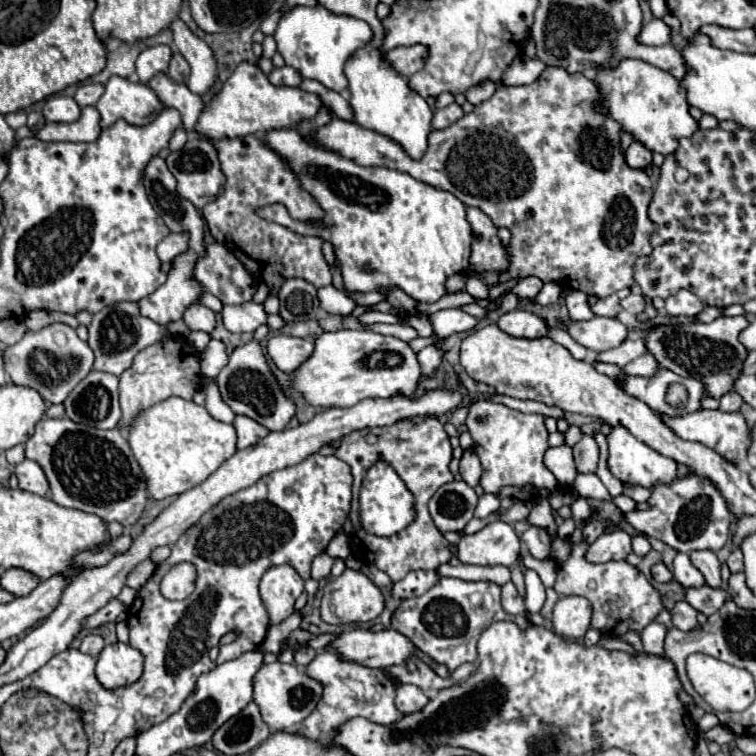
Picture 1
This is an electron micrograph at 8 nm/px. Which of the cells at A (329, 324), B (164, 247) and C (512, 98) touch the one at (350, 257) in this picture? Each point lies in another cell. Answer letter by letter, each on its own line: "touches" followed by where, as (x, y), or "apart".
A: apart
B: apart
C: touches (386, 167)

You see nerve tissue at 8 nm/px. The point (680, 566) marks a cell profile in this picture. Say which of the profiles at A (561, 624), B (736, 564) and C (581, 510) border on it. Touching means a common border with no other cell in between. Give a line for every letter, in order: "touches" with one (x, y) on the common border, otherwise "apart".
A: apart
B: apart
C: apart

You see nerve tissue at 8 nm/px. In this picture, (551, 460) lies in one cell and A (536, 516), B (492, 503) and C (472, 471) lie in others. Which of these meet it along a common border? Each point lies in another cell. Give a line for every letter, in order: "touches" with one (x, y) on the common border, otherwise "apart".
A: apart
B: apart
C: apart

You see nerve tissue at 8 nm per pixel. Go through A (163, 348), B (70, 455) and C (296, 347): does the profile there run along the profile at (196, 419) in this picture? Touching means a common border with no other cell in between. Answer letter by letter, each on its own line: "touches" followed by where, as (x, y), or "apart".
A: touches (157, 403)
B: touches (138, 464)
C: apart

